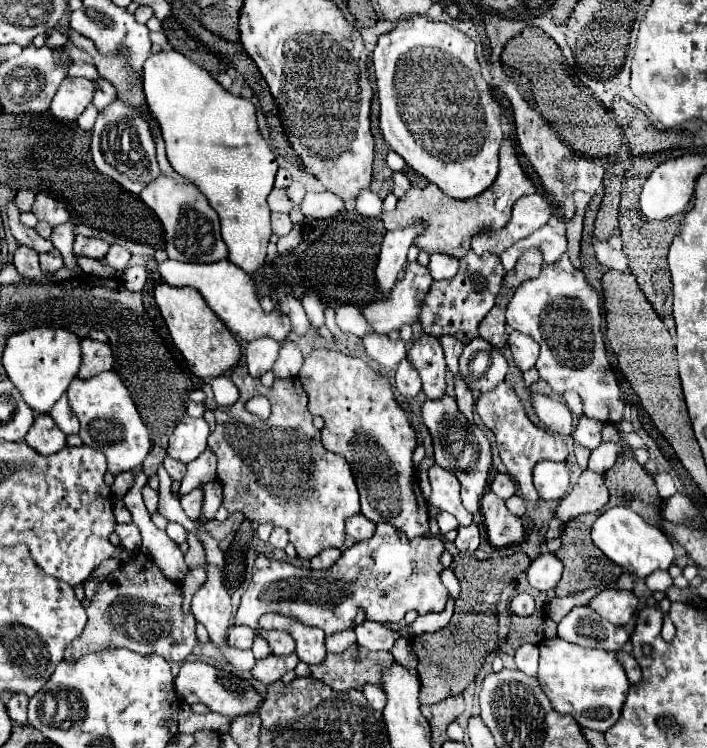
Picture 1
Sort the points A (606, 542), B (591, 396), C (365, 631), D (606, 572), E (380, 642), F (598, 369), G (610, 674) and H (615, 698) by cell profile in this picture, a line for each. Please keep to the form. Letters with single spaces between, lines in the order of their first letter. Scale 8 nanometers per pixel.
A
B F
C E
D
G H

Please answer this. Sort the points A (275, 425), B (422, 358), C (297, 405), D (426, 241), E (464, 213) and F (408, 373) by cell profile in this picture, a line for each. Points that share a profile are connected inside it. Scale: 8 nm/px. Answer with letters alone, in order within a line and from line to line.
A C
B
D E
F

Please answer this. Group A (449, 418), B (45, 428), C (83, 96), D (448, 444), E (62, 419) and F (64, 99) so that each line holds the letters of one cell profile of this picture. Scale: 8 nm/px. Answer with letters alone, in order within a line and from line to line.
A D
B
C F
E

